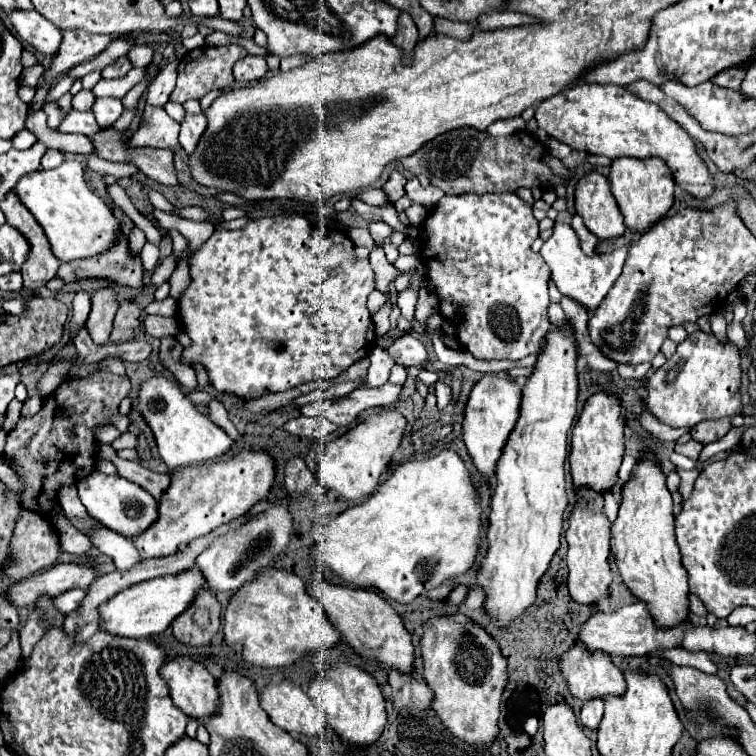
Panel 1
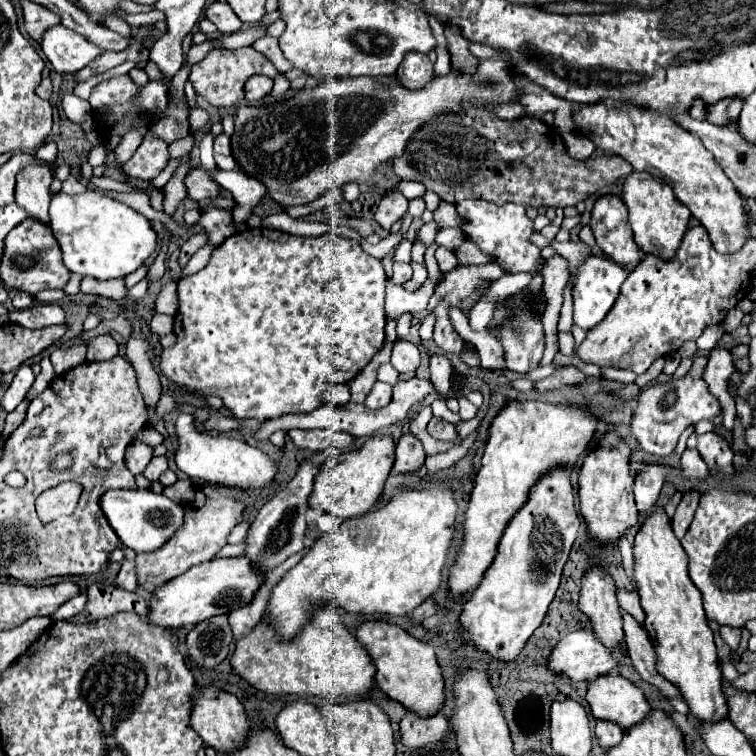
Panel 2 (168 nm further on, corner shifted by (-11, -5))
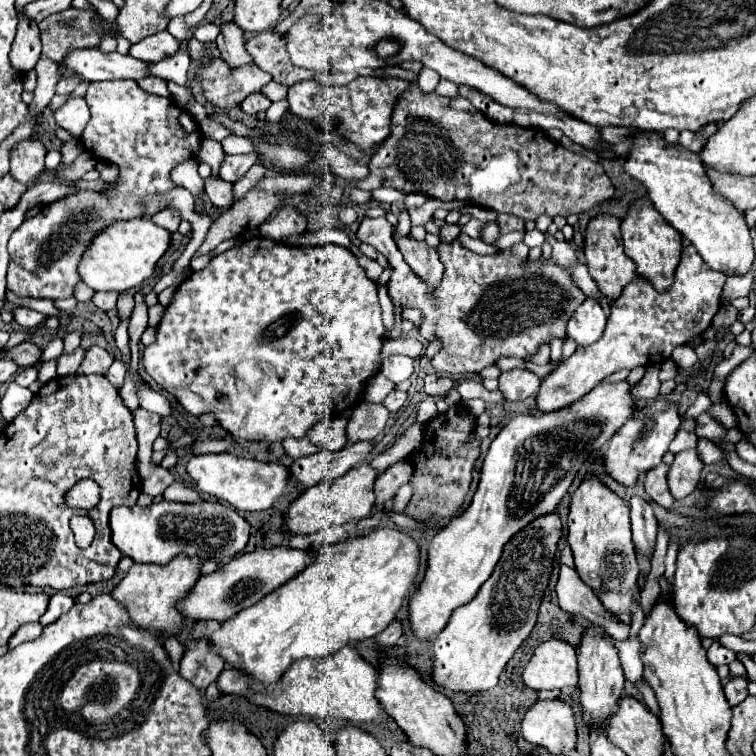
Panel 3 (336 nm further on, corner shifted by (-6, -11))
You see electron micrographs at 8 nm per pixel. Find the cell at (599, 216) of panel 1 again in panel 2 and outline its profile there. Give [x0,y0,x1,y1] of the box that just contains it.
[591,194,641,268]

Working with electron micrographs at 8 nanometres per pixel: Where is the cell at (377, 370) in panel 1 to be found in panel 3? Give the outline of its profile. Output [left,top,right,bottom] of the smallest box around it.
[346,402,388,444]

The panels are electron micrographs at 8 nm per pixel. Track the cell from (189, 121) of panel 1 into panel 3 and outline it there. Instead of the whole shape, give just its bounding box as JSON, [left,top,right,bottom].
[220,154,258,182]

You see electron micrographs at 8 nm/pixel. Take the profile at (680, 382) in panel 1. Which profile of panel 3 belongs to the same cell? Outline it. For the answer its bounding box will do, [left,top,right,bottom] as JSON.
[602,400,680,488]

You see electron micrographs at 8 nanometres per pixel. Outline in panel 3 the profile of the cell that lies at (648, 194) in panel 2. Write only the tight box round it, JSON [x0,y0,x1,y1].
[622,198,682,292]

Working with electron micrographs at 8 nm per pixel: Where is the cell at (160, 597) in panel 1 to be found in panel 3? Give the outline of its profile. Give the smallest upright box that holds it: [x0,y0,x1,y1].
[178,546,318,622]

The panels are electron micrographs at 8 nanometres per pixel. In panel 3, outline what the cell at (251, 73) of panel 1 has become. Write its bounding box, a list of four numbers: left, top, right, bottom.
[240,92,272,116]

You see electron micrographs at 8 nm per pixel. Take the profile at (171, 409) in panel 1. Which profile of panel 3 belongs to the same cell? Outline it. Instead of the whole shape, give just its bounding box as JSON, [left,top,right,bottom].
[188,452,292,512]

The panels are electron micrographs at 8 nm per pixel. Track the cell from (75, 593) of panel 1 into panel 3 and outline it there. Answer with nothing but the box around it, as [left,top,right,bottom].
[40,592,74,626]

